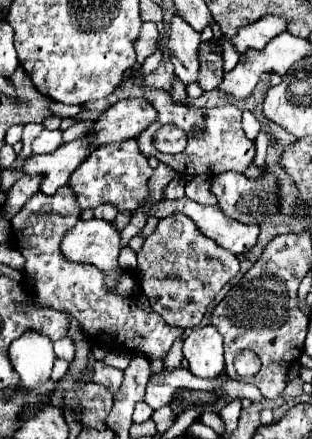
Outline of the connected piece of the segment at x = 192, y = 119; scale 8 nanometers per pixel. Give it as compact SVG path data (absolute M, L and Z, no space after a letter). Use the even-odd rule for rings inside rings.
M144 89L144 99L148 99L154 105L154 109L158 109L158 121L154 121L150 129L144 129L136 137L138 147L142 149L142 155L156 157L158 161L172 165L178 171L186 171L186 175L204 175L204 177L214 177L224 171L242 173L246 167L252 165L254 143L246 139L242 131L242 111L236 105L220 105L214 109L186 107L186 105L174 103L166 91L158 91L158 89ZM164 123L184 123L184 129L188 135L188 147L184 155L164 155L154 149L152 137L158 131L158 127Z

